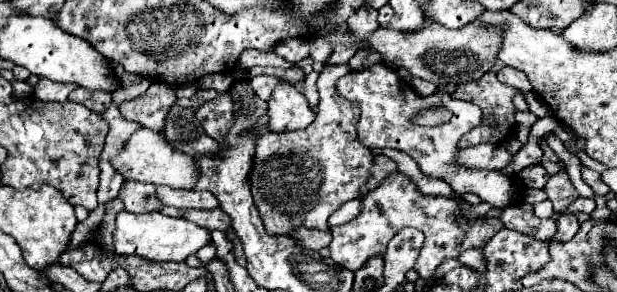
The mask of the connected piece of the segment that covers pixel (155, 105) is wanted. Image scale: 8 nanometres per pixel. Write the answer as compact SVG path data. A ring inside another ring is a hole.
M153 82L149 90L139 96L137 100L123 102L121 104L121 114L127 120L139 122L145 128L151 130L163 130L165 126L165 116L175 104L175 88L167 82Z

